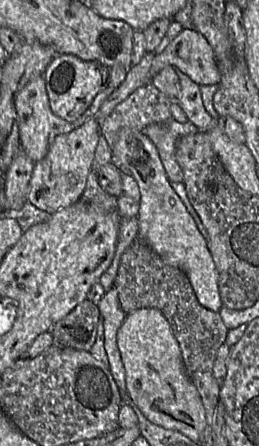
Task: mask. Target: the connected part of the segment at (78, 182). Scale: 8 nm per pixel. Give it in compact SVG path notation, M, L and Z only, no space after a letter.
M95 118L88 119L82 126L67 134L57 136L46 156L35 164L27 201L49 214L78 202L85 190L100 136L99 124Z

